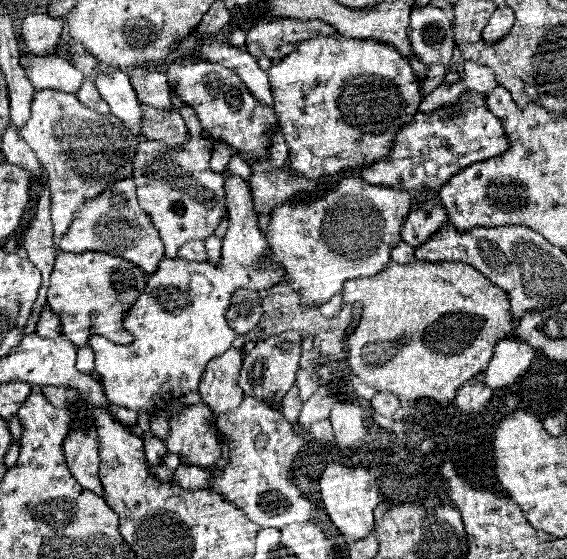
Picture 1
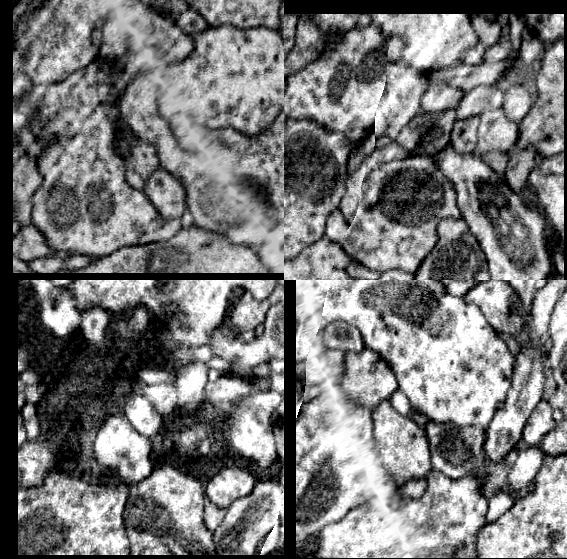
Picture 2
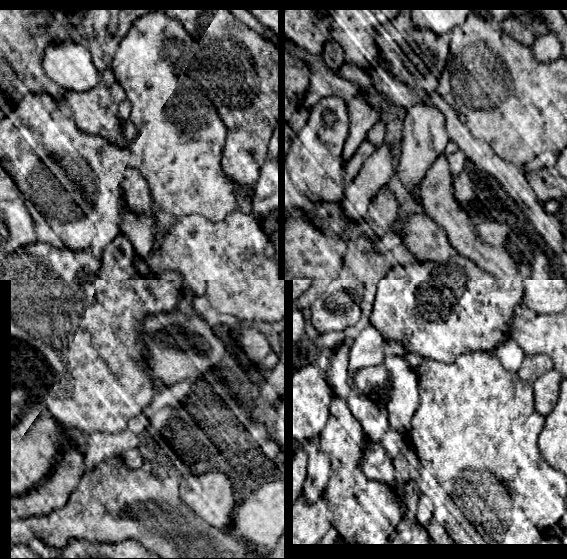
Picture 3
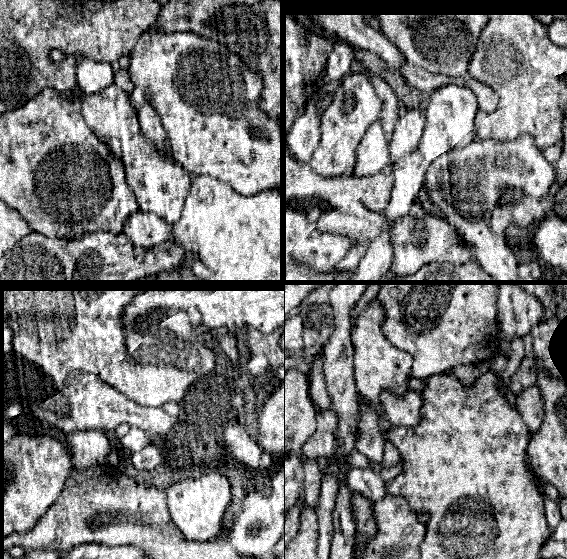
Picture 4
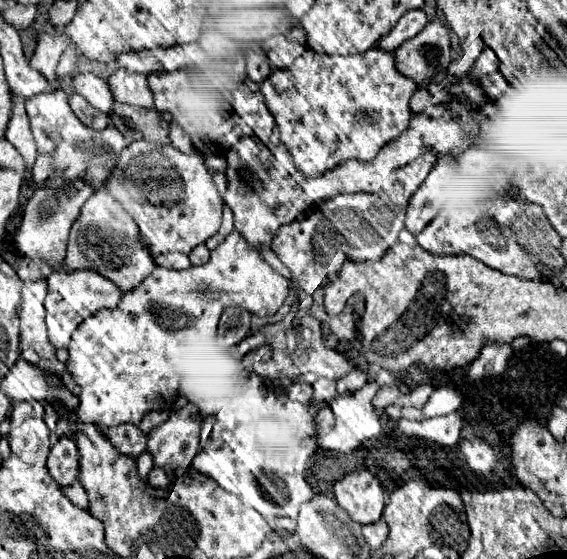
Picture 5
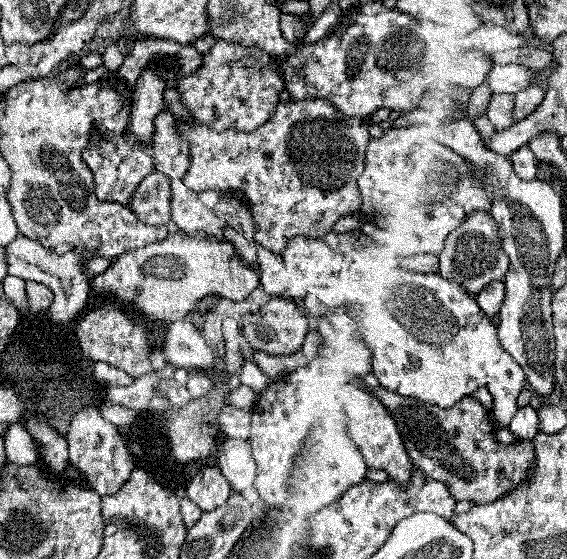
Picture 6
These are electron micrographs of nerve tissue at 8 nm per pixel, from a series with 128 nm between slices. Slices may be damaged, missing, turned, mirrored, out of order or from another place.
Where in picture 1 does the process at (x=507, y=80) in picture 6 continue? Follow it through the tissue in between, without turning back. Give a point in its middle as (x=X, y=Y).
(x=113, y=85)

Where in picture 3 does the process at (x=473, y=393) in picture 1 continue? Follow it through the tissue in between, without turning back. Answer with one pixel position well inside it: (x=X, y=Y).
(x=98, y=447)

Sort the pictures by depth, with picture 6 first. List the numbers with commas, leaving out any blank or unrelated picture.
6, 2, 5, 1, 4, 3

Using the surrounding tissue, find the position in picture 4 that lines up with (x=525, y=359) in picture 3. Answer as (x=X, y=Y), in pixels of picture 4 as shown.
(x=511, y=373)

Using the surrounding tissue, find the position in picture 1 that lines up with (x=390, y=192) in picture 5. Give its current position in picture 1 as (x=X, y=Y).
(x=382, y=205)

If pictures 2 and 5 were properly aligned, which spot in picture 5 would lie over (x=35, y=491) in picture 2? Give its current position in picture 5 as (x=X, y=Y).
(x=555, y=502)

